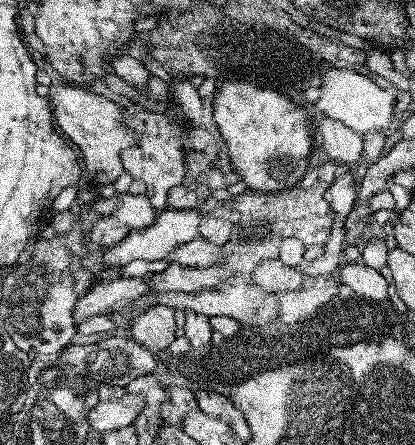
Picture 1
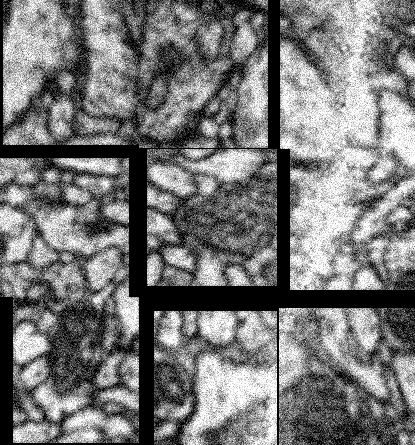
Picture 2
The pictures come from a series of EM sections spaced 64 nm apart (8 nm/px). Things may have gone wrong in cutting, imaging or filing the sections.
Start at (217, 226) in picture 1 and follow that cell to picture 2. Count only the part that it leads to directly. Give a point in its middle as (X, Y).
(207, 184)

